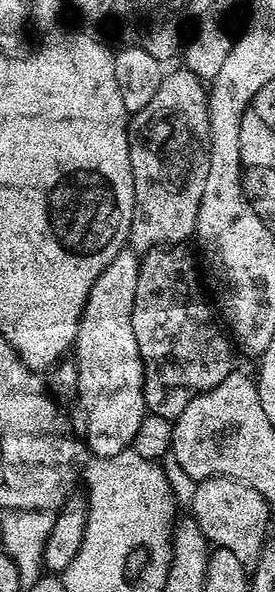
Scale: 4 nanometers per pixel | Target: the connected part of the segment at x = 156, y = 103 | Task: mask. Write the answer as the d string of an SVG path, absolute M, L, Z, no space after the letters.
M180 67L174 73L166 72L155 97L138 113L132 114L129 123L129 158L131 159L131 175L133 176L133 222L129 228L128 244L144 255L150 249L159 249L167 245L179 245L189 240L197 232L199 219L199 203L203 199L203 187L207 187L207 175L211 167L211 127L209 126L209 95L206 86L201 86L201 81L196 77L194 70L189 67Z

